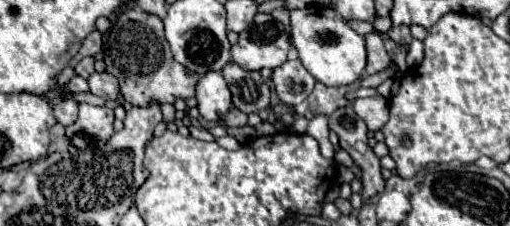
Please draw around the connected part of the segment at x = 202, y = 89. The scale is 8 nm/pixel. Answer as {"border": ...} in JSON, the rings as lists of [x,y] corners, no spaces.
{"border":[[[209,71],[197,85],[197,109],[205,121],[221,119],[233,107],[231,91],[219,71]]]}

